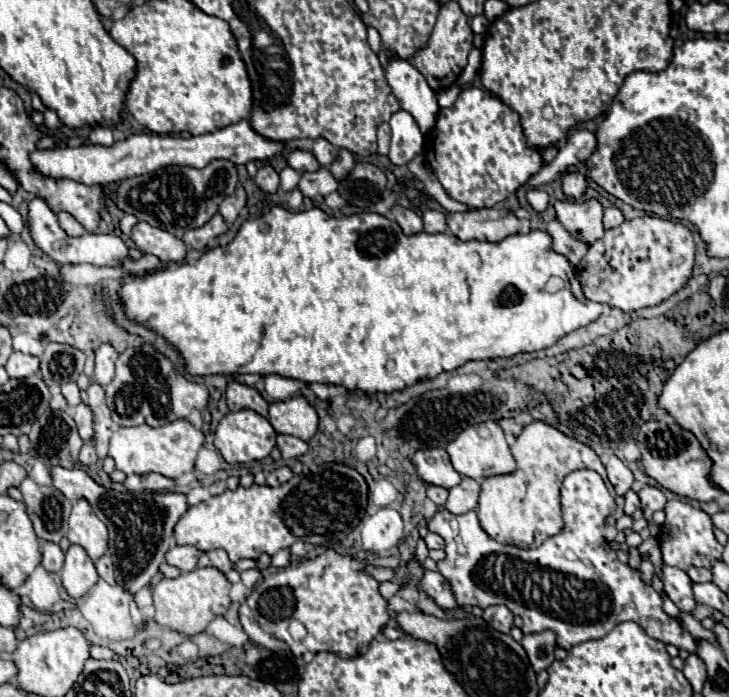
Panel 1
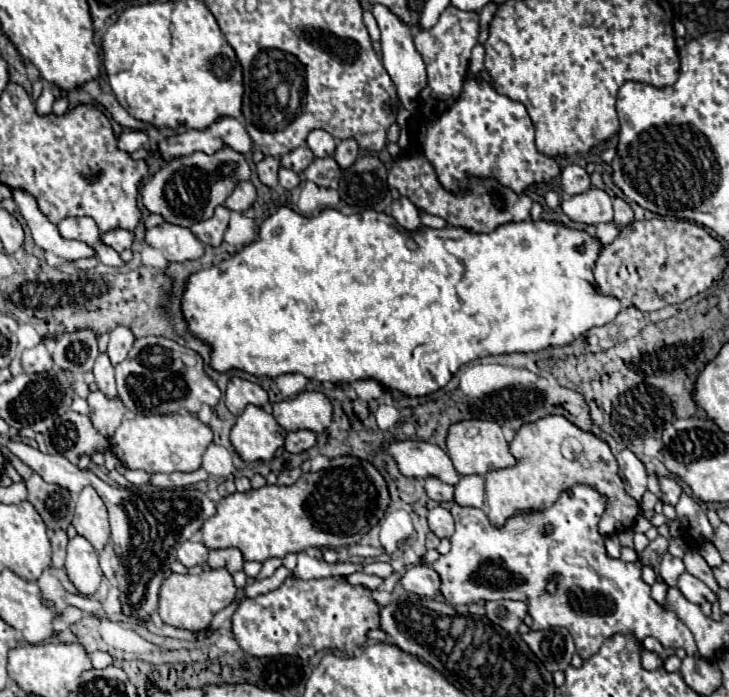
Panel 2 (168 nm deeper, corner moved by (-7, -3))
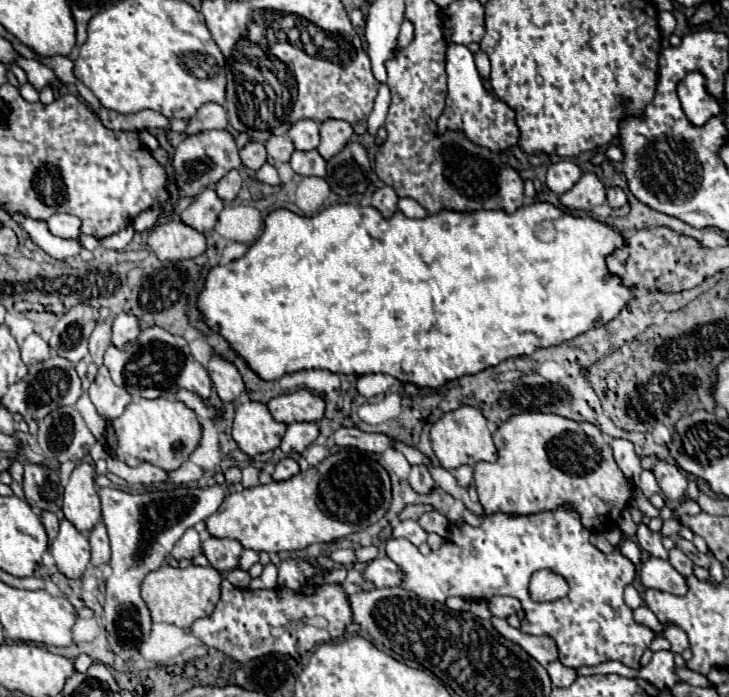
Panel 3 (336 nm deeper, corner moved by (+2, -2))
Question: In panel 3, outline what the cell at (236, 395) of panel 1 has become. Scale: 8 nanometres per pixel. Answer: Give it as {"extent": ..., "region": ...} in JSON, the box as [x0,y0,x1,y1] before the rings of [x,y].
{"extent":[207,355,245,403],"region":[[[211,355],[207,363],[207,371],[223,403],[235,403],[245,393],[245,383],[233,363],[227,363],[221,357]]]}

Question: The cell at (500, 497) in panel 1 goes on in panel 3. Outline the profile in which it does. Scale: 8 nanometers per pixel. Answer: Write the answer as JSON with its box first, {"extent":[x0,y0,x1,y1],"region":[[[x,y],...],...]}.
{"extent":[473,413,631,533],"region":[[[521,413],[507,419],[493,433],[493,441],[499,451],[499,459],[495,463],[477,463],[473,471],[479,503],[487,515],[497,511],[529,515],[571,503],[581,513],[583,527],[593,533],[603,533],[621,521],[621,513],[631,499],[631,483],[625,483],[625,477],[613,459],[611,447],[605,443],[595,425],[577,423],[553,413]]]}

